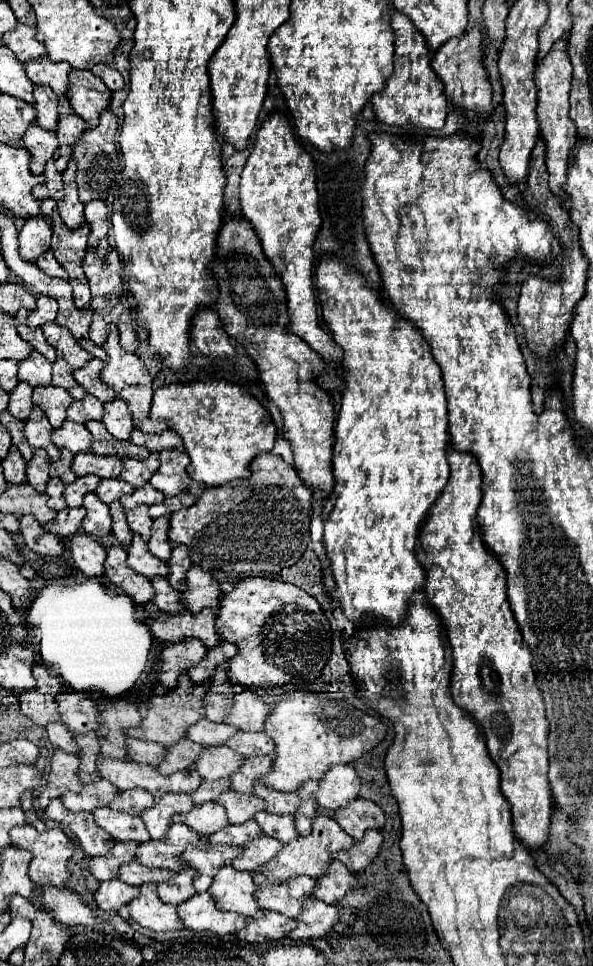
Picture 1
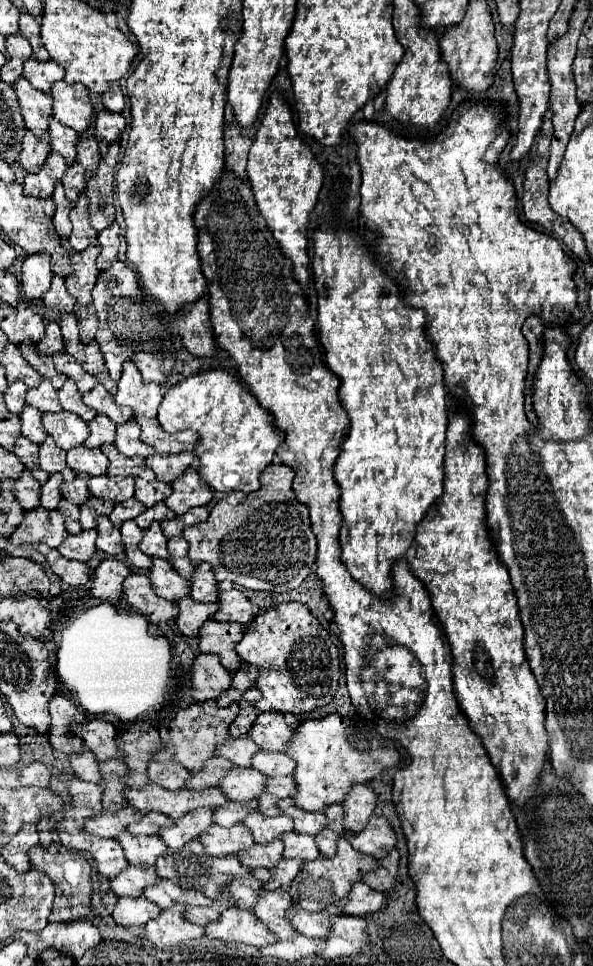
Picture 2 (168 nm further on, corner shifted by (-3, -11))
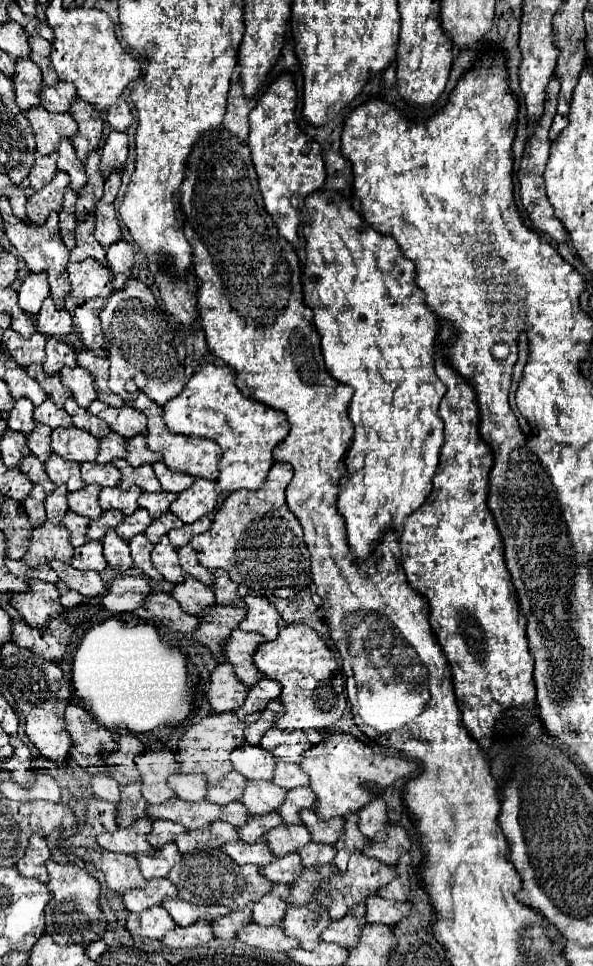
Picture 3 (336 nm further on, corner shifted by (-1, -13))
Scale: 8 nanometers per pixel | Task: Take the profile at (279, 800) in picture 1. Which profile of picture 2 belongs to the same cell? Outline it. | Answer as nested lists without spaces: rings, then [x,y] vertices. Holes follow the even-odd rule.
[[[283,799],[279,803],[279,807],[283,809],[285,815],[289,815],[295,821],[295,831],[297,833],[305,833],[305,835],[317,835],[321,829],[327,827],[327,817],[325,813],[309,813],[303,811],[295,805],[293,799]]]

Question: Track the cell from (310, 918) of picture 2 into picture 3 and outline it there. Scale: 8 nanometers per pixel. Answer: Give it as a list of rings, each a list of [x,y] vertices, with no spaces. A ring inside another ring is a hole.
[[[365,905],[353,907],[353,915],[345,915],[345,919],[331,921],[329,927],[323,931],[321,939],[337,943],[341,947],[355,947],[359,929],[365,925],[363,913],[365,913]]]

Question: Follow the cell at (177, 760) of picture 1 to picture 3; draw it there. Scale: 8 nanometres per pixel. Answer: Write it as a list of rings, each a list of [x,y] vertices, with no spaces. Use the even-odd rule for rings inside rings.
[[[231,771],[229,775],[225,775],[225,779],[221,779],[221,783],[209,785],[205,799],[213,801],[213,803],[221,803],[221,805],[229,803],[229,801],[239,801],[245,781],[247,779],[243,775],[239,775],[237,771]]]

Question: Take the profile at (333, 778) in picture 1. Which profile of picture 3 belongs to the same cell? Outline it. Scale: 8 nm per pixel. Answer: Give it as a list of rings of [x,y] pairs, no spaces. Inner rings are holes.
[[[381,797],[369,801],[359,811],[359,831],[371,841],[385,839],[385,831],[383,831],[385,823],[387,823],[387,811],[385,811],[385,801]]]

